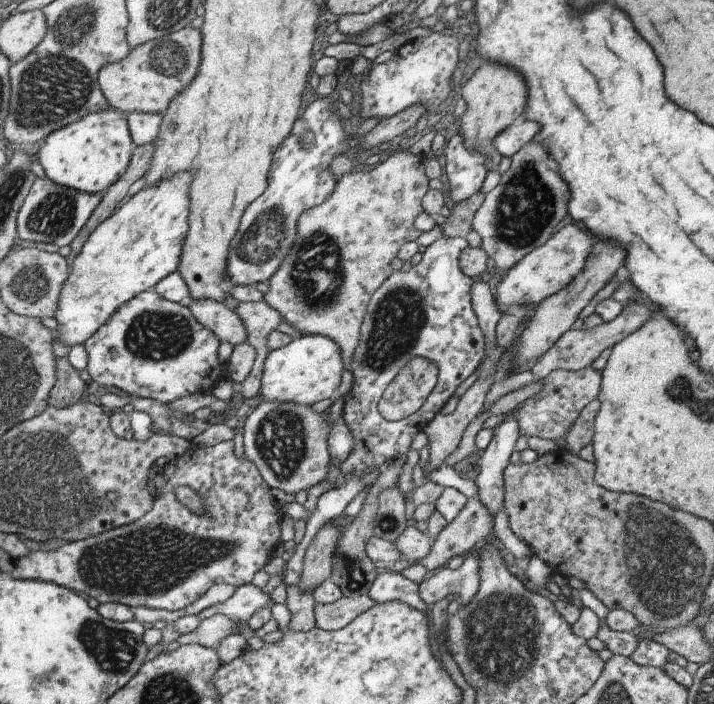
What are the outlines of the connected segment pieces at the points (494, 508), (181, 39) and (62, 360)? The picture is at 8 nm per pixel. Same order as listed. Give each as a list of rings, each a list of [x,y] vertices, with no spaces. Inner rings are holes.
[[[511,412],[514,413],[512,417],[506,418],[503,424],[493,428],[493,437],[475,464],[477,473],[474,482],[478,488],[476,497],[492,517],[503,507],[503,472],[510,463],[510,455],[514,452],[514,446],[520,436],[517,412]]]
[[[188,26],[131,49],[128,56],[120,62],[104,65],[98,73],[98,80],[107,104],[126,115],[133,112],[162,114],[171,100],[179,95],[196,76],[200,66],[200,56],[202,56],[200,48],[202,48],[201,29]]]
[[[56,357],[57,381],[49,392],[49,404],[55,407],[67,407],[85,399],[86,389],[79,372],[72,367],[68,357]]]

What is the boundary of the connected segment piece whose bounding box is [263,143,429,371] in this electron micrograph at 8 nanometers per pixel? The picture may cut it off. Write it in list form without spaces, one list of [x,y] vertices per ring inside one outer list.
[[[403,143],[398,149],[389,150],[381,163],[369,170],[344,173],[323,203],[304,211],[297,220],[294,245],[269,278],[268,292],[263,294],[264,302],[277,310],[281,318],[298,332],[330,337],[339,346],[341,356],[350,359],[349,371],[372,293],[394,272],[390,261],[397,257],[400,246],[415,241],[421,233],[414,227],[414,220],[424,211],[421,202],[429,189],[429,179],[424,173],[426,159],[409,154],[407,150]]]

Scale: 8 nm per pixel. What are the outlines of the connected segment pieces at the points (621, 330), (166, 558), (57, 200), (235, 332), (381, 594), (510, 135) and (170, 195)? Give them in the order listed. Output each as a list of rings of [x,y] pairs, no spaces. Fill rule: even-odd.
[[[630,302],[612,322],[603,322],[601,325],[588,327],[586,331],[571,329],[566,331],[552,345],[552,348],[549,348],[543,356],[531,366],[530,369],[535,375],[536,380],[543,379],[553,370],[579,371],[591,365],[605,348],[614,346],[623,338],[631,335],[632,332],[636,332],[636,330],[640,328],[640,325],[651,315],[650,312],[648,312],[648,308],[650,308],[650,310],[656,310],[652,304],[646,304],[646,306],[644,306],[644,304]]]
[[[228,441],[207,447],[198,445],[178,458],[171,457],[163,465],[163,474],[167,477],[163,494],[154,498],[153,507],[143,517],[123,527],[69,542],[56,551],[32,550],[14,559],[16,567],[10,576],[60,585],[75,593],[84,592],[100,603],[122,603],[136,611],[144,606],[158,610],[164,608],[168,612],[182,610],[204,596],[213,584],[250,585],[256,572],[271,560],[274,546],[281,542],[282,511],[257,466],[236,458],[234,443]],[[182,485],[200,492],[208,506],[206,516],[195,516],[176,499],[174,488]]]
[[[38,177],[17,214],[17,236],[22,240],[49,242],[59,247],[70,245],[92,216],[101,198],[102,194],[83,193],[54,184],[48,178],[42,180]]]
[[[189,299],[187,307],[208,330],[219,336],[219,340],[237,345],[247,342],[247,330],[236,311],[228,308],[224,301],[214,299]]]
[[[387,567],[382,570],[377,574],[368,596],[373,598],[375,604],[400,601],[422,611],[422,614],[426,616],[426,622],[428,622],[429,648],[432,650],[434,659],[436,659],[443,669],[444,664],[441,660],[441,653],[438,650],[432,611],[419,597],[419,584],[404,577],[402,573],[392,572],[392,569],[388,569]]]
[[[522,116],[494,139],[495,149],[502,156],[514,156],[525,144],[530,143],[534,134],[539,131],[540,125],[537,122],[530,122]]]
[[[184,171],[179,172],[178,175],[172,175],[169,179],[159,180],[159,183],[154,183],[152,186],[144,187],[135,195],[128,197],[106,220],[104,220],[104,222],[101,222],[94,229],[94,232],[88,237],[88,240],[84,243],[78,256],[71,262],[70,273],[65,280],[60,293],[57,311],[54,316],[60,323],[54,331],[56,336],[59,327],[64,330],[64,332],[60,334],[60,342],[71,348],[76,344],[86,342],[88,338],[90,338],[98,328],[102,327],[122,305],[126,304],[130,299],[134,299],[135,296],[138,296],[141,292],[152,289],[155,284],[158,284],[158,282],[162,280],[162,278],[166,278],[168,274],[172,274],[172,272],[178,268],[178,264],[180,264],[181,261],[181,252],[186,240],[186,234],[188,234],[188,208],[190,208],[188,188],[190,188],[190,182],[192,182],[192,180],[194,180],[194,176],[192,176],[190,172]]]

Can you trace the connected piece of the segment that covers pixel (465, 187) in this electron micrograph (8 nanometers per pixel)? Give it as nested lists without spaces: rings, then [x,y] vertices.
[[[460,134],[454,135],[447,142],[442,153],[446,158],[444,168],[446,168],[448,188],[453,200],[450,205],[476,194],[487,173],[485,155],[469,149]]]

